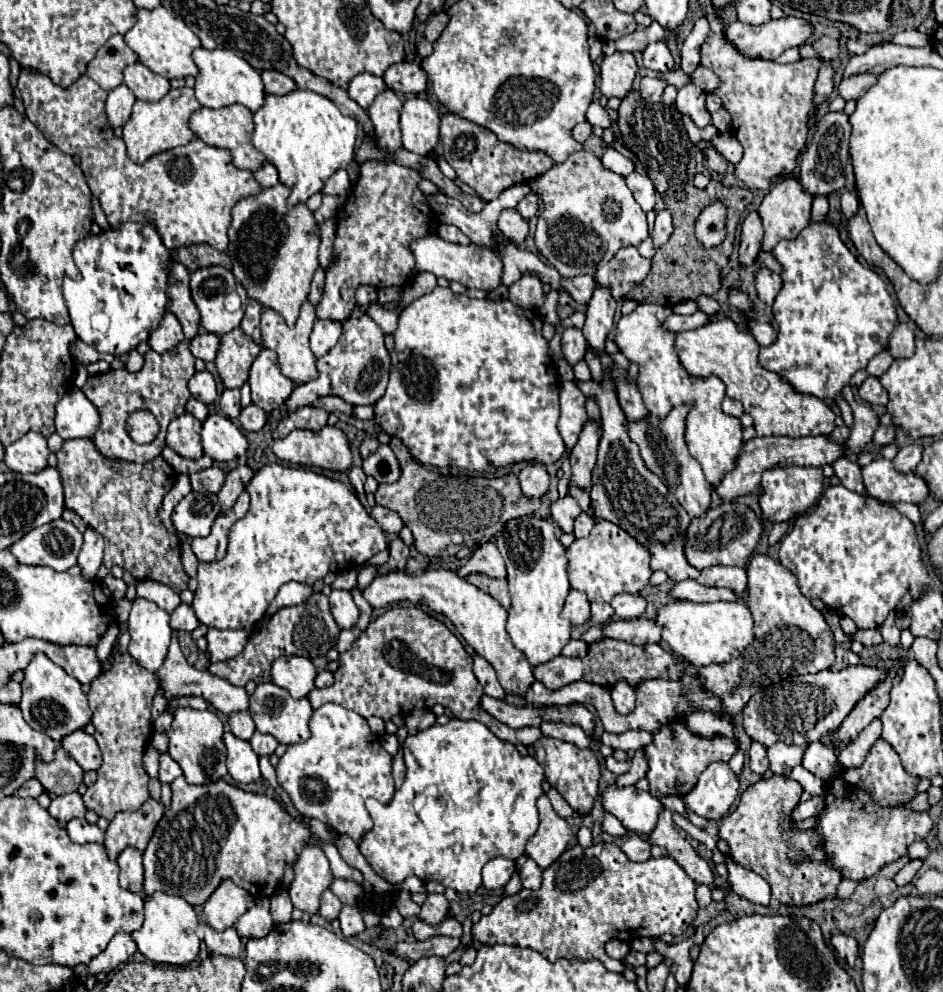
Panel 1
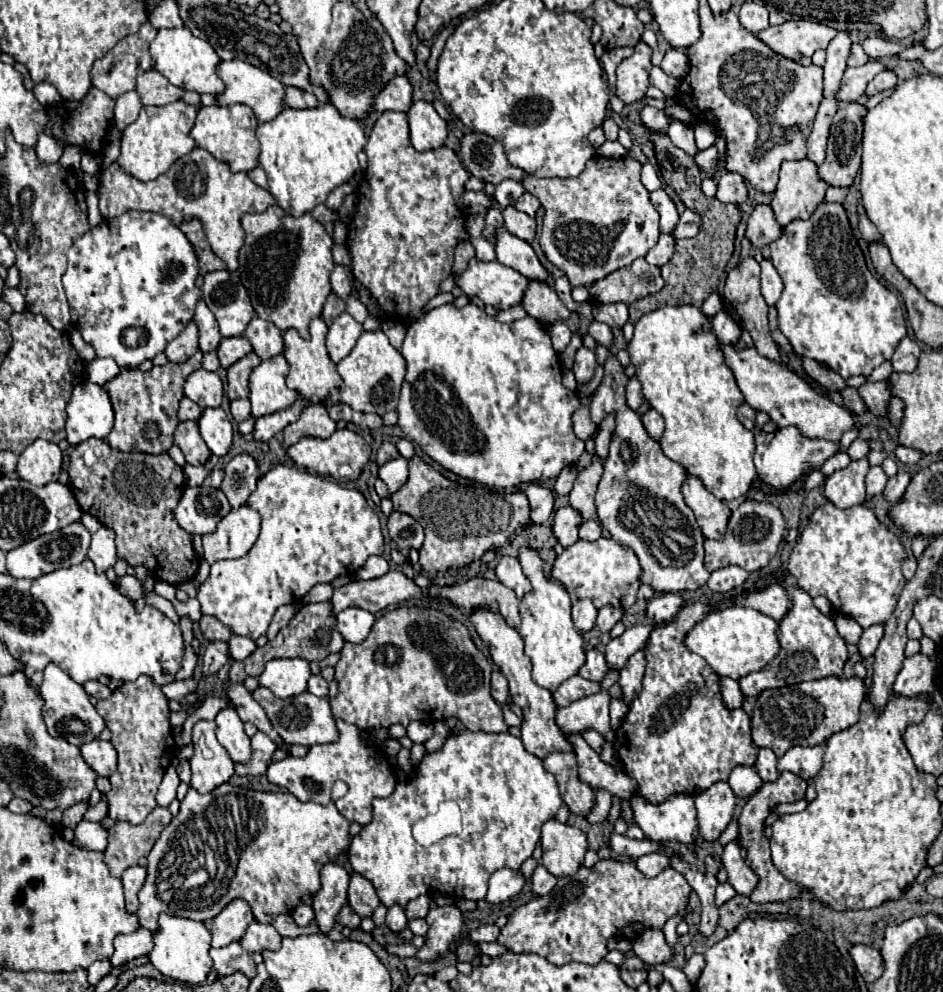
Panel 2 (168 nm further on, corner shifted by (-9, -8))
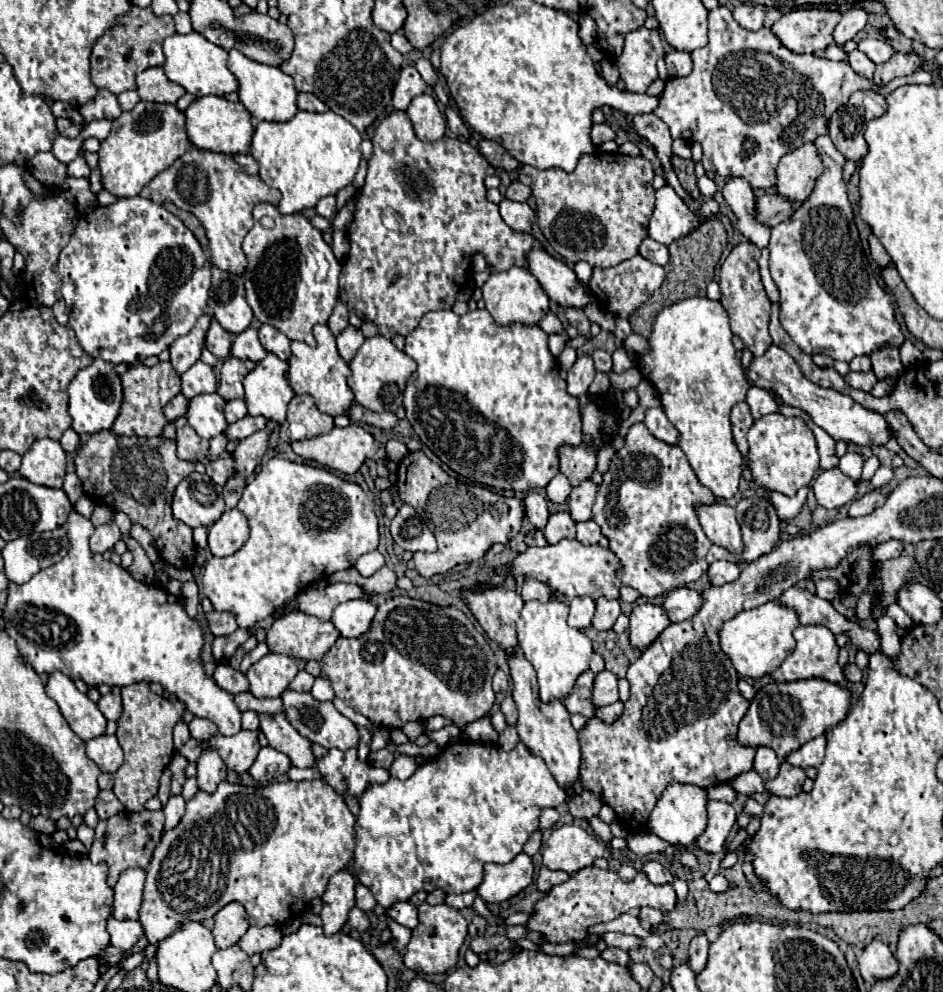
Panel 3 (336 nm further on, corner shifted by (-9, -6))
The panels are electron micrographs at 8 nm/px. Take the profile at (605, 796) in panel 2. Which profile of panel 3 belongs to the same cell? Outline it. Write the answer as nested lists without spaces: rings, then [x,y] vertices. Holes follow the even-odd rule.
[[[582,790],[578,796],[574,796],[572,800],[568,800],[570,814],[574,818],[584,818],[584,820],[594,818],[600,812],[602,806],[604,806],[602,796],[596,794],[596,792],[590,792],[590,790]]]

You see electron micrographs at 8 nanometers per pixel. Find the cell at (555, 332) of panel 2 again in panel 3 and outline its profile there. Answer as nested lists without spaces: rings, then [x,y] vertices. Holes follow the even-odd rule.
[[[562,330],[562,332],[556,332],[556,334],[550,334],[550,338],[548,338],[548,346],[550,346],[550,352],[554,354],[554,356],[558,356],[566,346],[568,346],[568,342],[570,342],[570,336],[566,334],[566,330]]]

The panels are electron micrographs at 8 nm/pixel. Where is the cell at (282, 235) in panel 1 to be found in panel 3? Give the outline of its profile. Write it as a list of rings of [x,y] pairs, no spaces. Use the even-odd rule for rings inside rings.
[[[256,204],[254,206],[254,226],[244,238],[242,250],[248,258],[246,266],[246,298],[258,322],[276,326],[290,340],[302,340],[308,346],[316,346],[312,336],[314,324],[326,324],[336,300],[338,300],[338,276],[340,264],[336,262],[332,248],[324,242],[322,232],[310,224],[304,214],[282,216],[274,204]],[[262,218],[272,218],[274,226],[266,228]],[[312,250],[324,252],[330,262],[330,270],[324,282],[316,282],[316,260]]]

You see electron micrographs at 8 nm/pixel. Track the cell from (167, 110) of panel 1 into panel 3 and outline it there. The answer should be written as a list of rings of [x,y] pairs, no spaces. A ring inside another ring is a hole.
[[[138,102],[134,110],[116,118],[110,136],[98,150],[98,168],[102,172],[104,188],[122,198],[136,198],[156,174],[172,166],[172,162],[176,162],[190,146],[184,130],[184,120],[184,112],[180,112],[174,104],[154,102]]]

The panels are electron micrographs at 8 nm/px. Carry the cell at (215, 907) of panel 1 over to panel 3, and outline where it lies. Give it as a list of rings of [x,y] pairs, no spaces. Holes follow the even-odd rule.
[[[230,902],[224,906],[216,916],[214,916],[214,942],[216,948],[228,948],[238,944],[238,940],[246,934],[248,930],[248,920],[246,920],[246,910],[240,902]]]

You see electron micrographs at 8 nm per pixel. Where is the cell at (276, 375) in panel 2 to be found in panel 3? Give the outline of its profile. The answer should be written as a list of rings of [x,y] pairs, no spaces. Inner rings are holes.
[[[268,354],[264,360],[260,360],[244,378],[244,390],[246,390],[246,404],[250,416],[266,416],[270,420],[276,420],[282,424],[286,420],[286,410],[290,400],[294,398],[294,390],[288,384],[288,362],[280,360],[276,354]]]

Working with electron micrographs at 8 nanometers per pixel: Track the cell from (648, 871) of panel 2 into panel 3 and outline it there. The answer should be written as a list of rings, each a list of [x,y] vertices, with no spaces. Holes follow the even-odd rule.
[[[648,860],[648,862],[644,864],[642,872],[644,872],[654,884],[664,884],[664,882],[672,882],[672,880],[674,880],[672,874],[670,874],[670,870],[664,868],[662,862],[658,862],[658,860]]]

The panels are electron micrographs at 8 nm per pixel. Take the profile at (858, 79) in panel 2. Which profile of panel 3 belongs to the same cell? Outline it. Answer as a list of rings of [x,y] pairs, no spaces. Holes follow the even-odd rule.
[[[718,6],[708,14],[708,44],[690,52],[694,68],[684,78],[670,78],[660,94],[660,106],[654,114],[668,124],[672,138],[698,140],[704,148],[704,168],[722,178],[742,176],[752,188],[772,188],[778,160],[828,132],[828,118],[848,102],[852,92],[870,90],[870,80],[856,74],[848,62],[830,62],[812,54],[792,54],[780,40],[762,28],[758,32],[742,28],[726,6]]]

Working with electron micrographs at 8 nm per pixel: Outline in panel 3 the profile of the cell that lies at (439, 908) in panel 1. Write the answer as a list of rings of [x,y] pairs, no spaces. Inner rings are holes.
[[[424,902],[422,906],[418,906],[418,910],[420,924],[412,930],[412,938],[406,946],[404,964],[418,974],[442,974],[450,970],[458,960],[458,950],[466,938],[466,920],[456,908],[450,908],[446,904],[430,906]]]

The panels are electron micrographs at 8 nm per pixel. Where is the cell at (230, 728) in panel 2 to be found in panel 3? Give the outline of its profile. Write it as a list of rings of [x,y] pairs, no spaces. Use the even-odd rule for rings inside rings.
[[[72,512],[66,522],[68,536],[72,542],[70,552],[56,566],[44,568],[32,576],[26,584],[8,584],[8,602],[4,606],[2,618],[6,622],[6,634],[16,642],[20,660],[30,664],[38,674],[60,670],[72,680],[82,678],[88,686],[108,684],[108,686],[130,686],[134,682],[158,682],[170,694],[176,694],[186,708],[200,718],[208,718],[218,726],[222,736],[234,736],[242,730],[242,712],[234,704],[234,696],[220,690],[212,678],[204,674],[200,662],[202,650],[202,630],[198,622],[190,620],[184,612],[180,598],[168,594],[162,586],[148,586],[134,580],[124,568],[116,566],[112,560],[104,560],[100,554],[92,556],[88,548],[88,536],[94,526],[90,520],[80,518]]]

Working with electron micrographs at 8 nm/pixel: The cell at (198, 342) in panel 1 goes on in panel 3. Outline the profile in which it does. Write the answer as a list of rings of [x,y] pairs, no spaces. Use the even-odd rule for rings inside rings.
[[[248,328],[242,334],[234,336],[232,342],[232,350],[230,356],[240,358],[240,360],[252,360],[252,362],[260,362],[266,358],[266,350],[262,348],[262,344],[258,342],[258,332],[256,328]]]

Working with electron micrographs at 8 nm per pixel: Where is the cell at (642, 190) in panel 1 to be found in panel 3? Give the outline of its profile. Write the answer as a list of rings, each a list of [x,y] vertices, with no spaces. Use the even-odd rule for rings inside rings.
[[[662,186],[656,190],[656,208],[650,218],[648,234],[660,244],[672,244],[678,238],[688,236],[700,226],[694,212],[688,210],[684,200],[674,192],[672,186]]]

